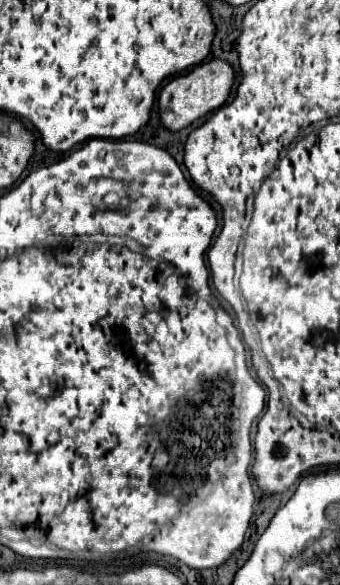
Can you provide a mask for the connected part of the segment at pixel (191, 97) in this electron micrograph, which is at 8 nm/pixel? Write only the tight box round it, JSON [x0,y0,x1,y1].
[158,59,234,131]

